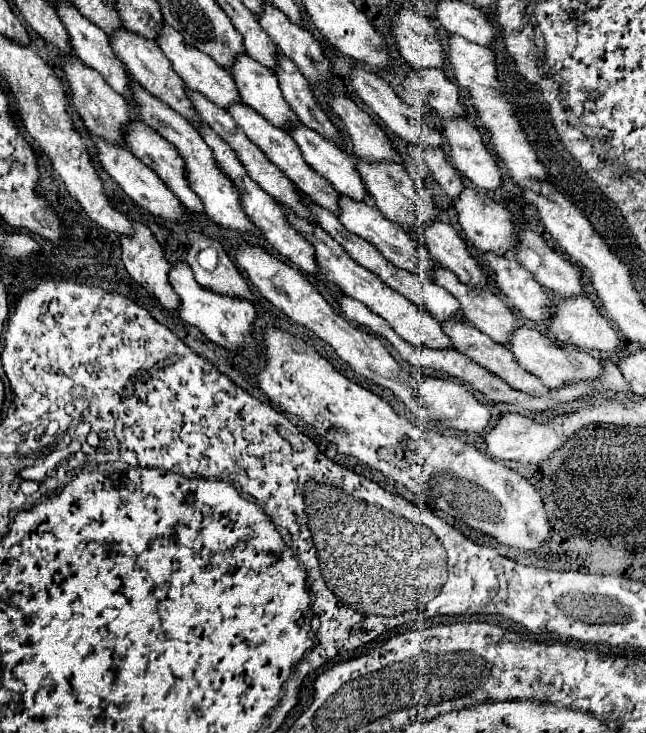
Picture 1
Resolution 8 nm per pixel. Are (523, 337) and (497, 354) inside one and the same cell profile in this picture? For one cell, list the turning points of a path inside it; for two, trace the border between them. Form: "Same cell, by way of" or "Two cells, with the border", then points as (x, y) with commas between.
Two cells, with the border (507, 345), (518, 361), (518, 364), (534, 374), (534, 376), (537, 376), (551, 389)

